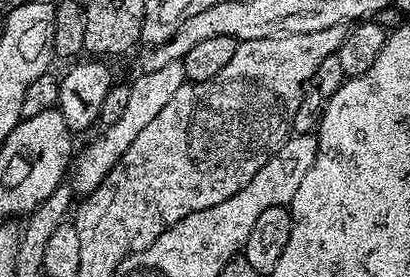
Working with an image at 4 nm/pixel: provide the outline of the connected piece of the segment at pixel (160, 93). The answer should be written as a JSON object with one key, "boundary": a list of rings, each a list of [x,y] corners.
{"boundary":[[[179,61],[161,65],[161,69],[143,71],[135,80],[130,80],[129,102],[125,105],[125,113],[121,113],[120,119],[113,126],[103,127],[100,135],[80,155],[78,152],[69,175],[74,190],[79,193],[95,191],[97,185],[103,183],[107,174],[111,172],[113,165],[121,159],[125,149],[133,145],[133,137],[137,137],[137,133],[141,133],[141,129],[145,129],[145,125],[149,125],[149,121],[153,121],[153,117],[157,117],[157,113],[161,113],[165,105],[169,105],[173,93],[177,93],[177,89],[181,89],[184,82],[183,65]]]}

